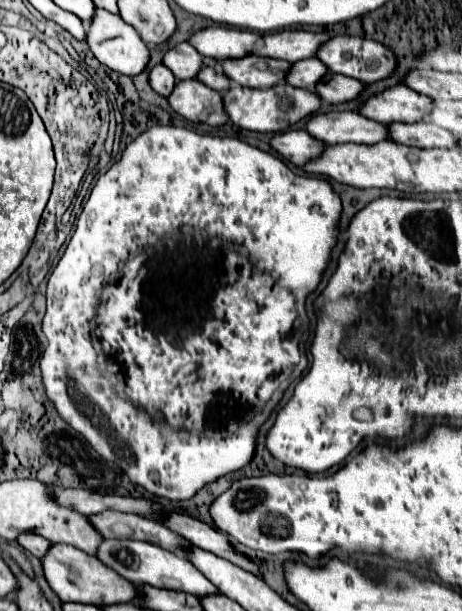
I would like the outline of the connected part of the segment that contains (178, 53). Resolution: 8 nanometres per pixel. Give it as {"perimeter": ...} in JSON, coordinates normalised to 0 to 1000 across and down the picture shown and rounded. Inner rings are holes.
{"perimeter":[[[390,70],[359,87],[355,106],[372,113],[385,133],[394,133],[394,129],[420,129],[433,119],[433,113],[442,110],[437,97],[442,93],[411,70]]]}

